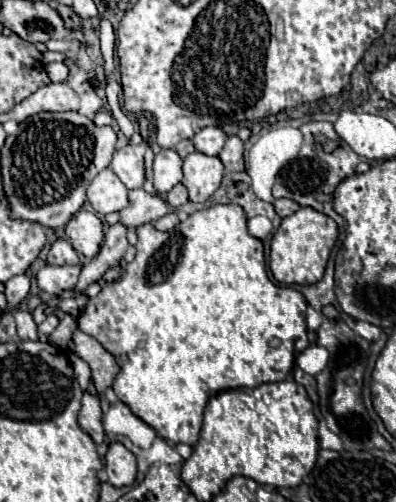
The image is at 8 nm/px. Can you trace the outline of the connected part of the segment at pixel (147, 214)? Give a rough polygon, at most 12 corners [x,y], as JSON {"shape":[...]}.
{"shape":[[144,189],[128,193],[120,221],[140,227],[164,217],[170,207]]}

